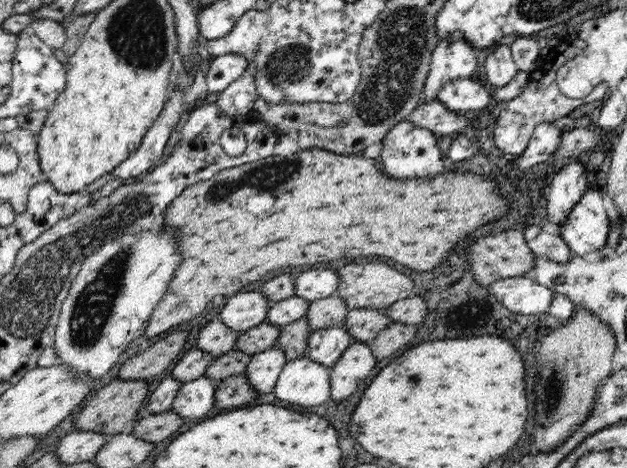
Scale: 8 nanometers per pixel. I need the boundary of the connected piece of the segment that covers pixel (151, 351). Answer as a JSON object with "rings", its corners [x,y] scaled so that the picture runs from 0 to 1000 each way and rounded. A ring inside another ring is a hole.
{"rings":[[[271,709],[247,724],[231,748],[199,771],[183,810],[241,814],[285,763],[300,712]]]}

